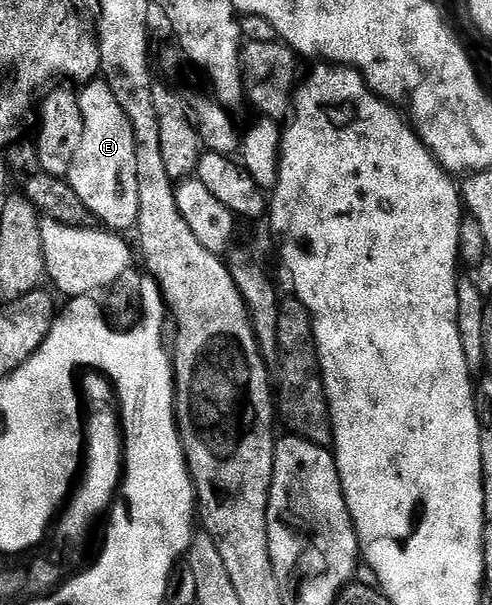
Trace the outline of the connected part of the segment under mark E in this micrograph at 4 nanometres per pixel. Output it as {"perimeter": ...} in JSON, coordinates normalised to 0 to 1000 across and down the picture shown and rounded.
{"perimeter":[[[211,132],[175,136],[161,149],[169,185],[169,231],[152,251],[136,299],[165,336],[207,375],[232,383],[268,382],[283,357],[283,298],[274,298],[272,202],[258,190]]]}

